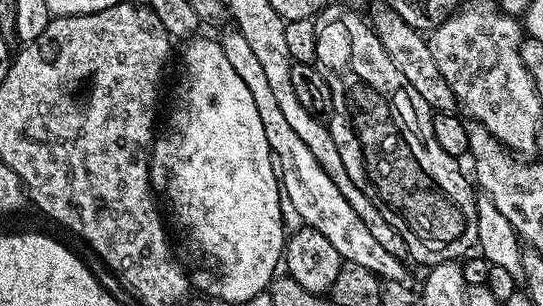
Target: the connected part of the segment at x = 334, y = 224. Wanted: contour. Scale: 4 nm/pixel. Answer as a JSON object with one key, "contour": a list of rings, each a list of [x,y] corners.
{"contour":[[[229,28],[224,35],[219,35],[218,41],[222,52],[226,52],[226,60],[230,60],[234,72],[238,72],[238,77],[250,88],[250,96],[254,96],[254,104],[258,108],[258,117],[262,119],[262,129],[266,132],[266,144],[270,144],[275,161],[278,163],[278,177],[282,187],[283,197],[294,204],[294,212],[298,212],[301,223],[326,236],[330,244],[338,251],[338,256],[350,264],[362,264],[362,268],[370,268],[376,277],[384,282],[403,282],[407,283],[408,270],[404,258],[394,256],[386,252],[378,240],[374,240],[374,232],[354,212],[350,200],[338,192],[338,184],[326,176],[326,168],[318,164],[314,152],[306,148],[306,143],[298,137],[298,132],[290,128],[290,123],[286,120],[286,115],[278,105],[278,99],[274,97],[274,91],[270,89],[270,83],[266,81],[266,72],[262,68],[262,63],[254,56],[250,49],[250,43],[246,36],[235,28]]]}

